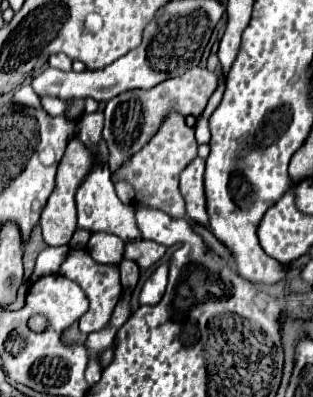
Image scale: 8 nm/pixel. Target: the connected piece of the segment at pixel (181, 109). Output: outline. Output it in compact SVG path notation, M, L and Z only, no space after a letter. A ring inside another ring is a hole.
M194 67L186 71L182 77L168 79L166 83L160 83L148 91L134 89L134 91L126 91L124 95L116 95L114 99L110 99L104 109L106 121L104 121L104 131L102 131L102 139L106 141L106 147L108 147L110 171L116 173L118 167L122 167L128 159L132 159L134 153L138 153L150 141L150 135L158 131L158 127L162 125L162 119L166 119L166 115L172 109L184 117L188 115L198 117L204 111L216 87L218 87L216 73L202 69L202 67Z

